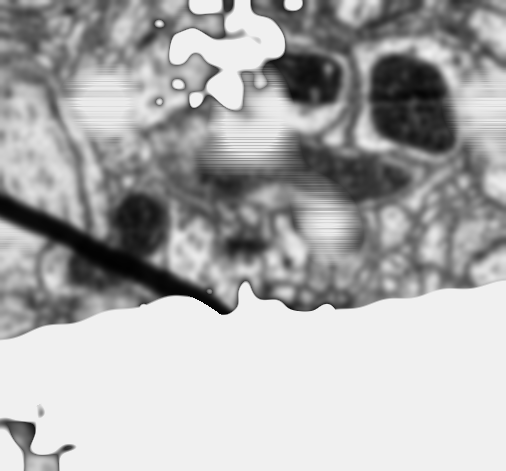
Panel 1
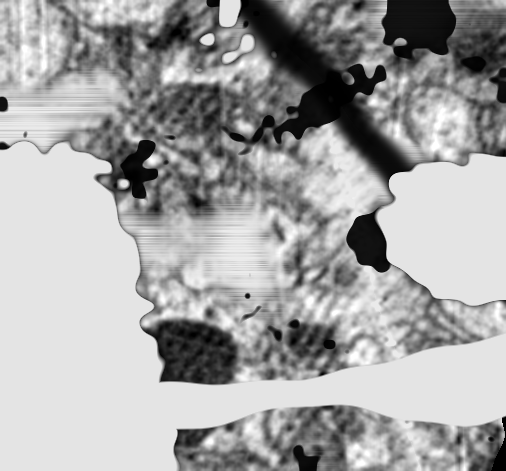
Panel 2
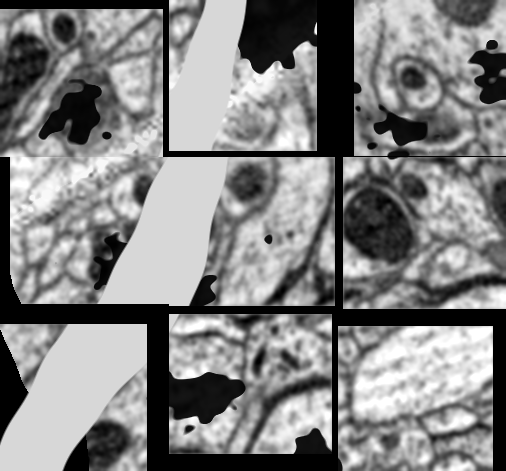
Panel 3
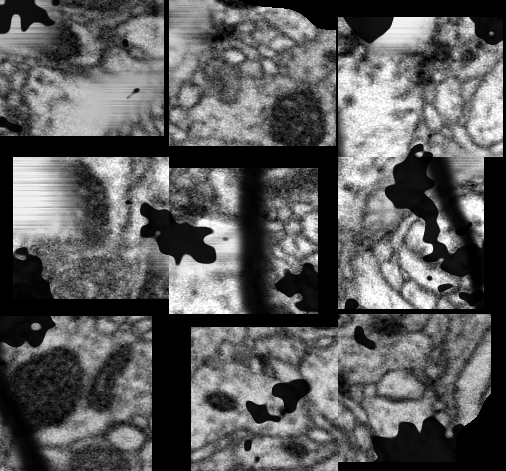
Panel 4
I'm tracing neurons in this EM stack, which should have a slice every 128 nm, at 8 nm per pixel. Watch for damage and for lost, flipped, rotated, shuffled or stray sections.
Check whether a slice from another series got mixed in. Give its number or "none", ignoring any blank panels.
3

